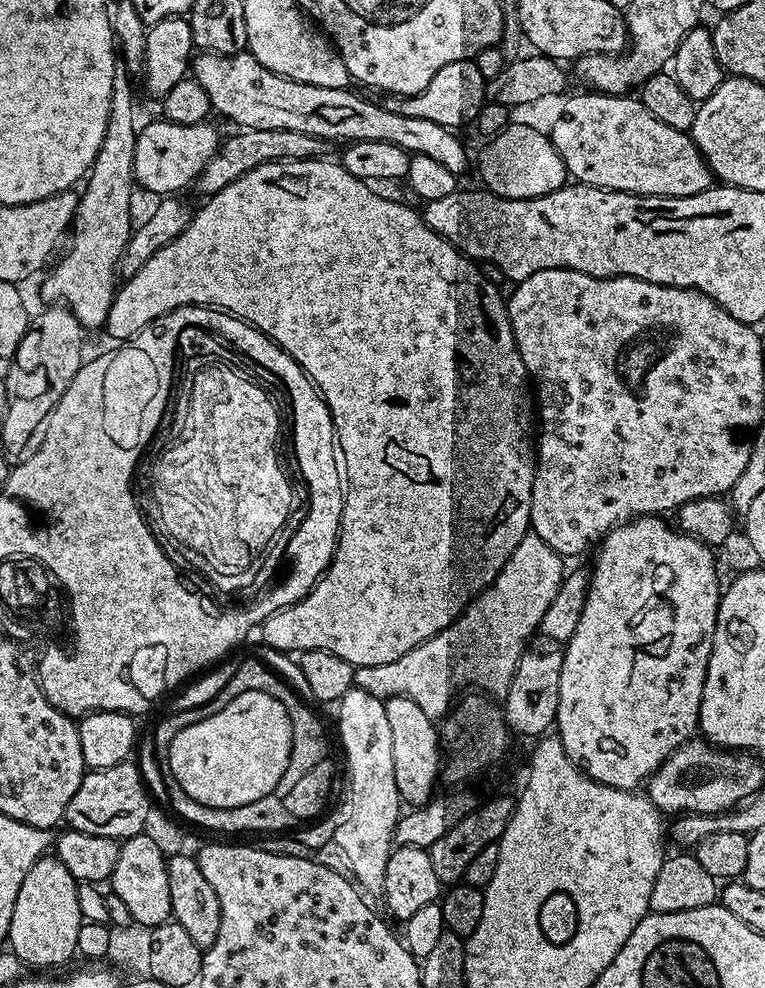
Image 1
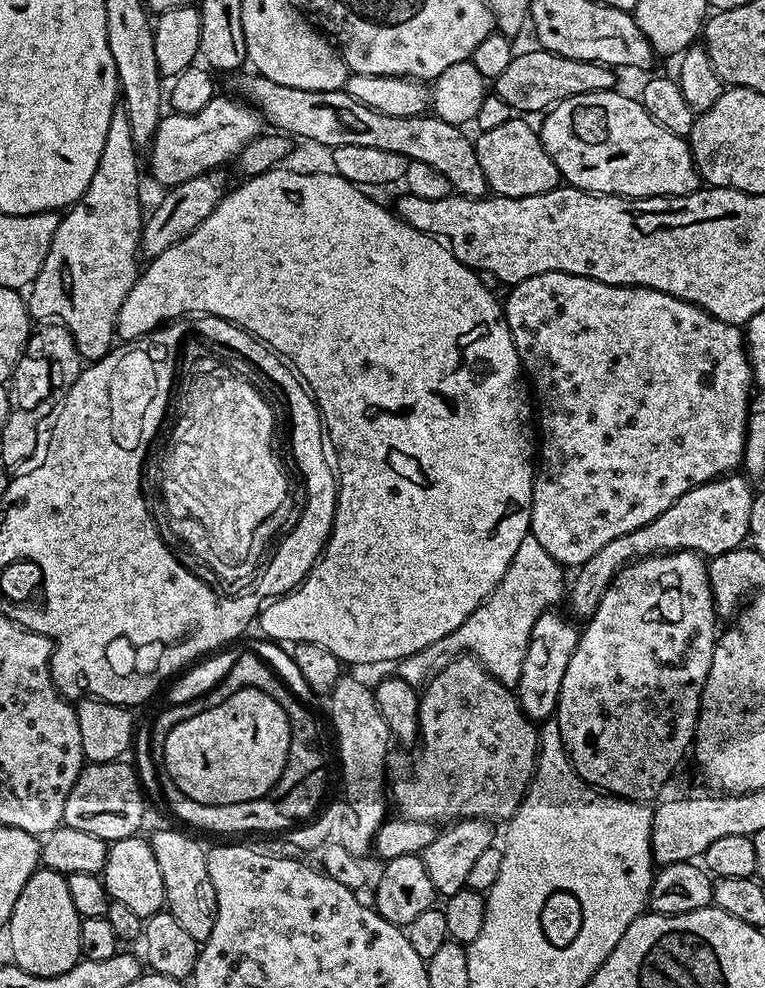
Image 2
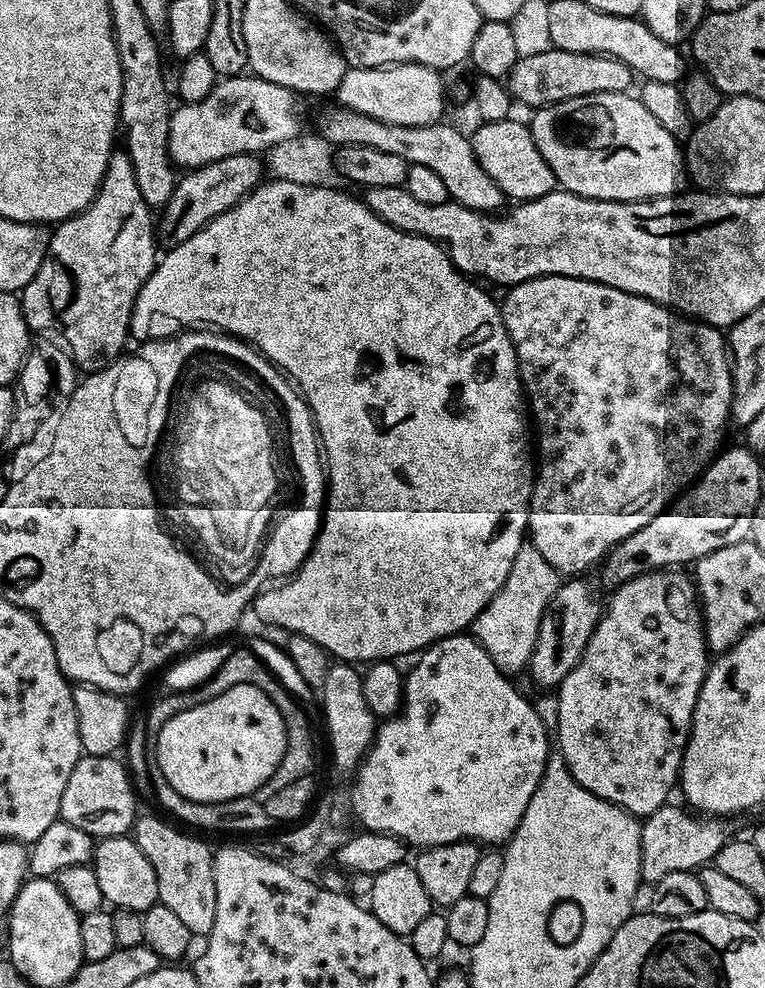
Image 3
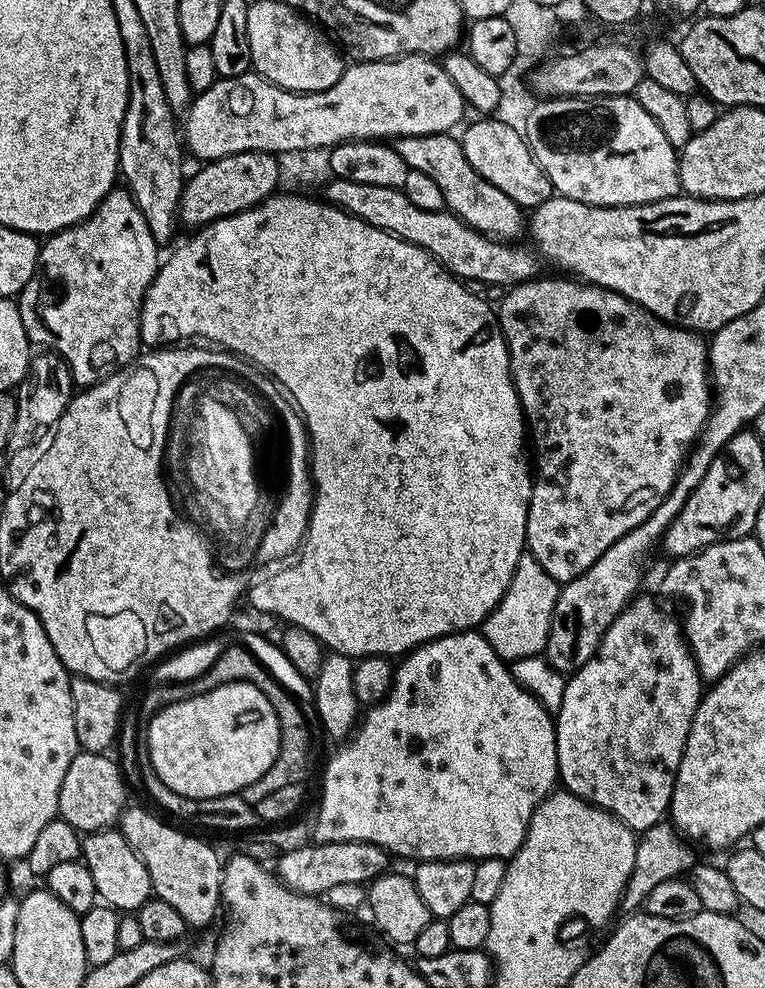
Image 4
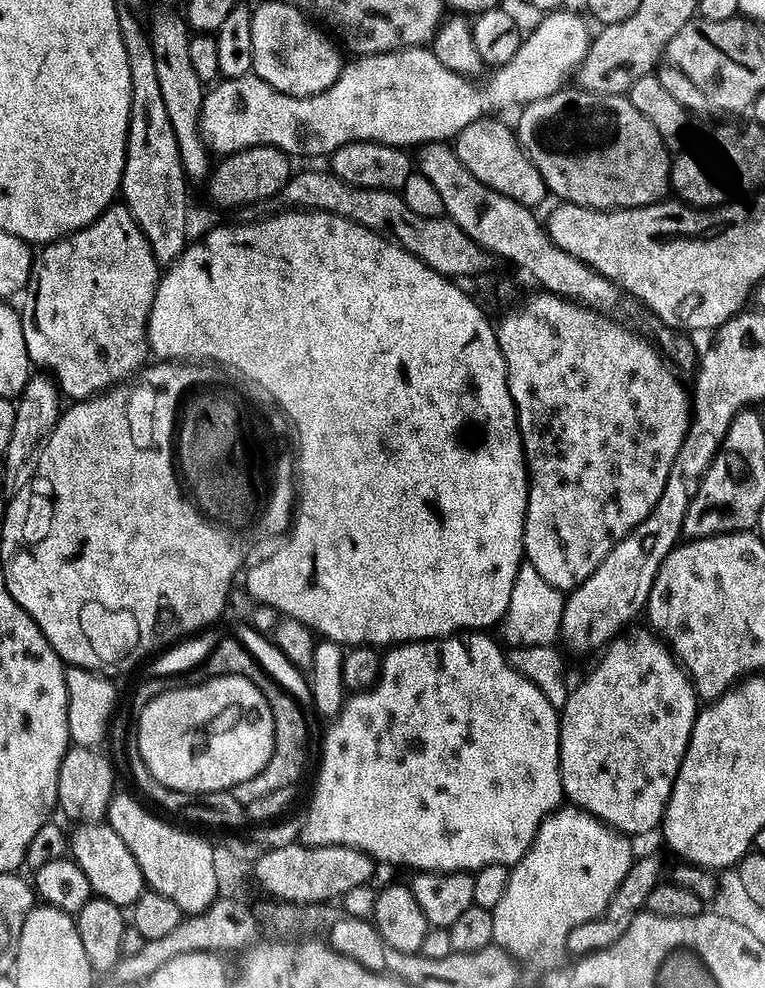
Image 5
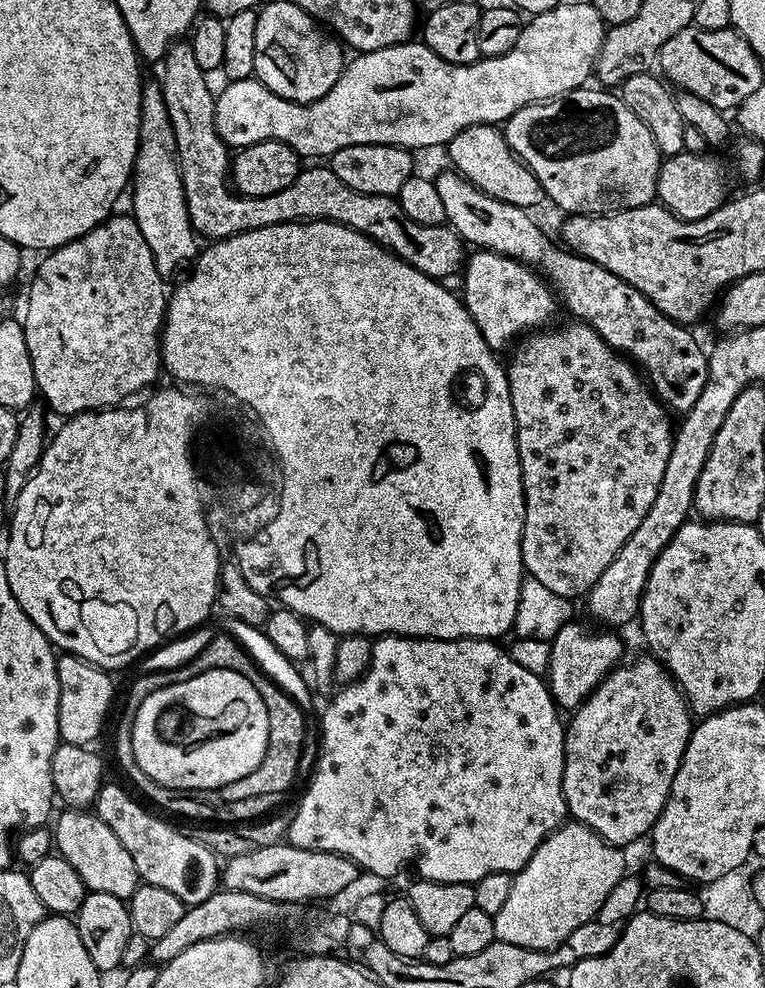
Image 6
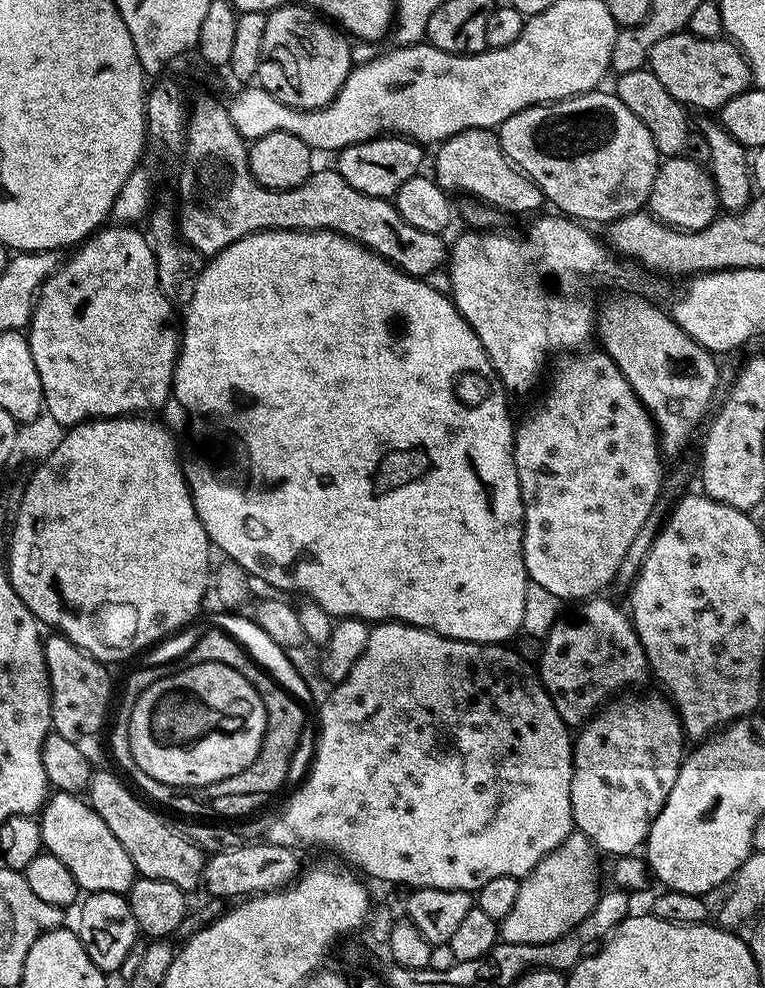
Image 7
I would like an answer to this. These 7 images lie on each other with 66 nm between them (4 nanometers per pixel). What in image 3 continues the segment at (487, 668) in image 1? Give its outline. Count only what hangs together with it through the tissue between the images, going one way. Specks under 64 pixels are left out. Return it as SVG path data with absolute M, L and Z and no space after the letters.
M525 542L514 558L514 566L510 566L510 574L502 590L494 594L494 598L484 607L482 614L478 614L470 629L470 635L483 646L486 654L490 654L490 658L494 658L494 666L498 666L498 670L513 674L523 673L527 669L534 642L538 638L542 614L560 589L561 583L561 573L556 572L554 566L542 558L542 554L538 554L532 543Z

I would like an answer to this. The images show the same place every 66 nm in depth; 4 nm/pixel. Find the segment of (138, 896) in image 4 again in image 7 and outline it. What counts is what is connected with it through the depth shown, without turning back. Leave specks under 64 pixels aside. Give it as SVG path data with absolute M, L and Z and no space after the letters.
M53 791L39 813L40 829L46 851L66 865L74 874L78 886L85 893L127 893L133 880L137 879L136 867L130 862L130 854L122 850L122 842L110 834L110 826L98 818L87 799L70 792Z

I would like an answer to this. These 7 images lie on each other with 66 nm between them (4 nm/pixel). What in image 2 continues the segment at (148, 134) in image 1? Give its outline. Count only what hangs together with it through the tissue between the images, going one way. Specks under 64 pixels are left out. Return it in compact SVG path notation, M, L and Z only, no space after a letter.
M217 94L192 116L181 112L161 115L146 152L147 171L148 168L152 171L152 176L158 183L171 186L190 182L190 178L198 178L205 172L219 169L224 166L220 164L227 160L229 163L242 150L242 146L246 146L262 132L259 111L243 99L240 100L231 100L228 96Z

